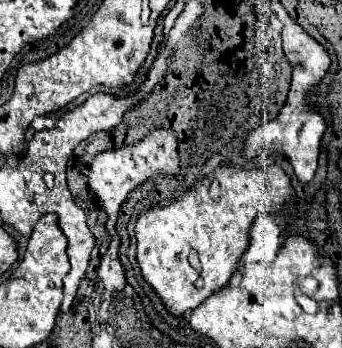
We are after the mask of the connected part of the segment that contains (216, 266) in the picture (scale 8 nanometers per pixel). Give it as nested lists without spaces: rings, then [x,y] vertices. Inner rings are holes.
[[[234,164],[216,166],[182,196],[170,200],[168,206],[154,204],[138,216],[136,258],[144,280],[158,292],[172,314],[182,316],[186,310],[194,310],[214,290],[228,284],[238,258],[248,246],[254,216],[258,212],[288,208],[290,196],[294,196],[294,190],[280,164],[250,170]],[[212,180],[220,182],[218,198],[210,196],[208,184]]]

